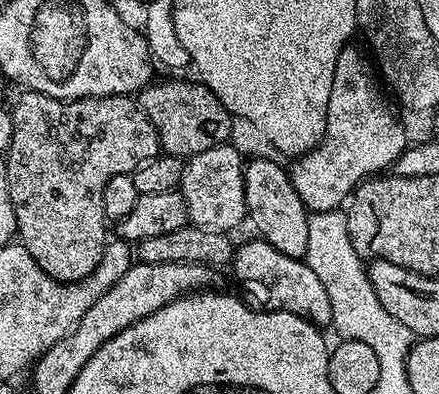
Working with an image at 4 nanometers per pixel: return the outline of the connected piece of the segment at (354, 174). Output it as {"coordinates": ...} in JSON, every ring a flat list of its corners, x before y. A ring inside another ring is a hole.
{"coordinates":[[356,45,344,46,340,59,336,59,322,142,312,152,297,158,288,169,296,195,300,195,311,214,337,210,363,181,389,170,408,146,405,127,398,122,389,103,382,101,383,86,371,58]]}

